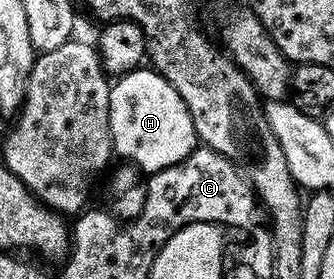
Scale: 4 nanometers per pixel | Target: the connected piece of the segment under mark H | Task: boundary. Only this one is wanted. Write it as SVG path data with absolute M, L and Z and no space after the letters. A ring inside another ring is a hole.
M136 69L120 75L111 83L109 97L109 125L111 126L111 145L116 156L128 164L134 165L140 172L154 173L163 171L169 165L177 165L197 146L193 117L189 117L189 109L185 101L181 101L181 93L165 81L165 77L154 69Z

